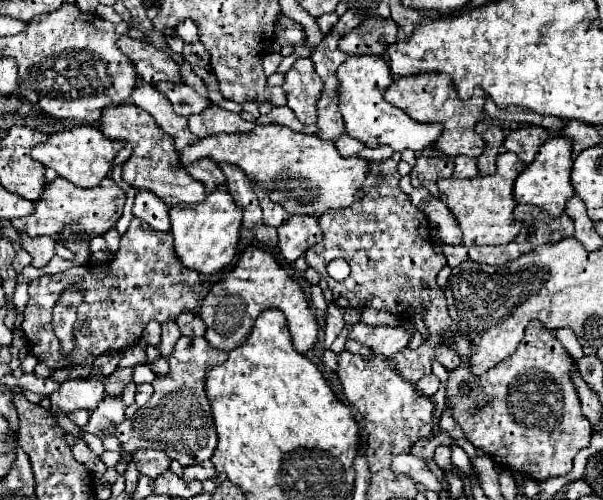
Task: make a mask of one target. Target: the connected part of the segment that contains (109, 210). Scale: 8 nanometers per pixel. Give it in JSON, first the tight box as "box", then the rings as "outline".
{"box":[21,177,125,263],"outline":[[[57,177],[55,181],[47,183],[41,197],[35,201],[35,211],[29,215],[29,219],[21,219],[23,227],[21,231],[29,237],[43,237],[49,235],[57,243],[69,245],[71,251],[81,255],[81,263],[85,263],[91,257],[89,251],[89,239],[91,235],[103,235],[107,229],[115,227],[117,219],[123,213],[125,205],[125,193],[117,187],[117,183],[111,177],[105,177],[97,187],[83,189],[73,185],[71,181]]]}

